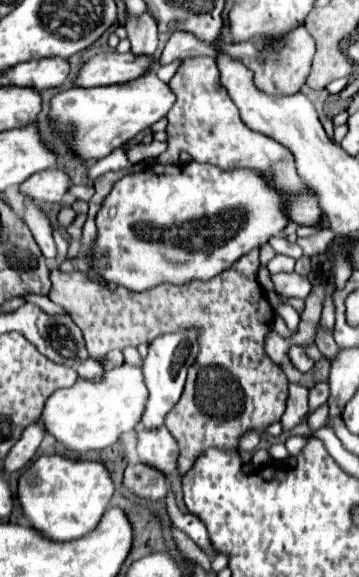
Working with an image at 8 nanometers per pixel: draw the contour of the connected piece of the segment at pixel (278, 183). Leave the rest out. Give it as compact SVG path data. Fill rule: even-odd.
M196 57L180 63L168 87L176 95L176 103L168 111L168 149L158 157L164 165L176 165L178 153L186 151L198 163L210 163L224 171L254 169L272 189L284 199L284 215L300 227L320 227L324 211L318 205L318 195L300 179L294 165L294 155L274 139L248 129L228 91L220 85L220 73L212 57Z

